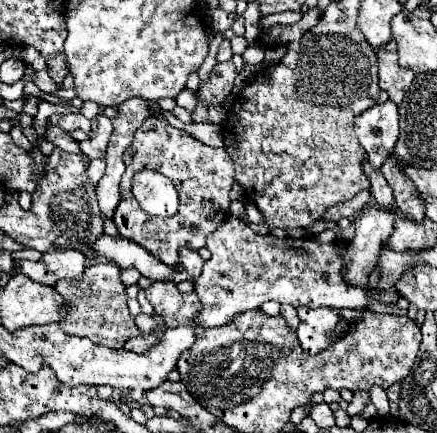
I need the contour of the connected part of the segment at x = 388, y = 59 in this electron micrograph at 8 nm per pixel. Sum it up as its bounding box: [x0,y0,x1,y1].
[378,50,414,106]

